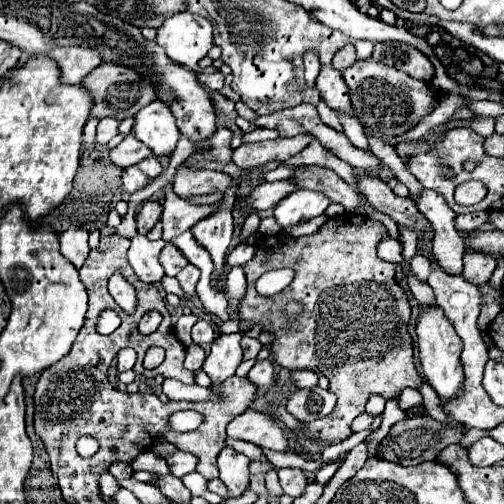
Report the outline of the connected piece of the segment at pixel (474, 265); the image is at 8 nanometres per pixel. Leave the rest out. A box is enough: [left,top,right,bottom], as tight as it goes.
[462,251,496,285]

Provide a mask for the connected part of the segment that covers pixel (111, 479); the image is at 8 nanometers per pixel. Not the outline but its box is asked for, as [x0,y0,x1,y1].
[99,471,119,497]

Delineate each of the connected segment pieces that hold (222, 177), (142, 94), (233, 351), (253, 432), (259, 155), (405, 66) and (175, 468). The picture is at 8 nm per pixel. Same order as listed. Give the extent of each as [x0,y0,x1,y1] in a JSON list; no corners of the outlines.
[[174,165,232,197],[80,63,154,121],[202,333,244,385],[226,409,288,451],[233,135,310,169],[372,43,434,81],[166,451,198,477]]

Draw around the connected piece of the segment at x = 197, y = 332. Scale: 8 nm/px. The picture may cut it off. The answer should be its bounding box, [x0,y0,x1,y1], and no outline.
[192,319,214,345]

